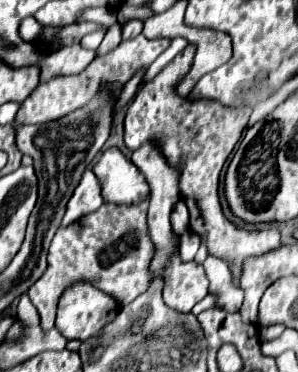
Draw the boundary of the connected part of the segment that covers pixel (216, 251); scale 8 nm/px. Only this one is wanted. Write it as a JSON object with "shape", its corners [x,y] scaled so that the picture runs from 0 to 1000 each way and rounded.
{"shape":[[[628,121],[607,148],[594,148],[574,169],[560,169],[500,223],[480,223],[453,261],[433,277],[416,320],[416,384],[440,401],[466,401],[487,379],[520,379],[547,411],[560,417],[574,444],[607,449],[607,530],[641,573],[641,616],[668,632],[688,632],[701,685],[721,685],[775,712],[775,734],[789,755],[809,750],[815,696],[836,685],[883,685],[943,664],[936,616],[802,616],[775,594],[755,589],[735,546],[735,470],[742,454],[789,395],[789,384],[815,366],[836,331],[842,293],[836,288],[748,288],[735,272],[668,266],[641,272],[628,261],[594,255],[601,218],[628,202],[648,169],[654,121]]]}

